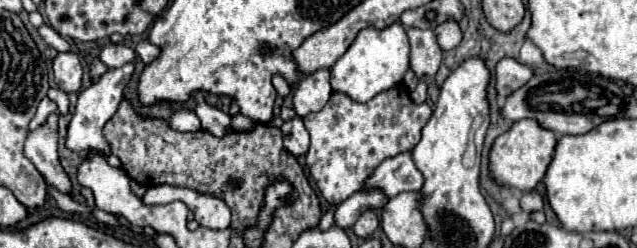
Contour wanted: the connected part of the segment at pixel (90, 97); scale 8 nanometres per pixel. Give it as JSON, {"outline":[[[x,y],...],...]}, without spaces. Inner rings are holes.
{"outline":[[[125,64],[121,68],[113,68],[113,70],[105,72],[97,82],[91,82],[91,86],[81,90],[77,106],[75,106],[75,114],[73,114],[73,118],[69,122],[69,130],[67,130],[67,148],[69,150],[83,152],[83,150],[95,148],[95,150],[99,150],[105,156],[111,154],[109,142],[105,142],[105,136],[103,136],[103,126],[117,112],[117,106],[121,104],[123,88],[129,82],[133,70],[135,70],[133,64]]]}

